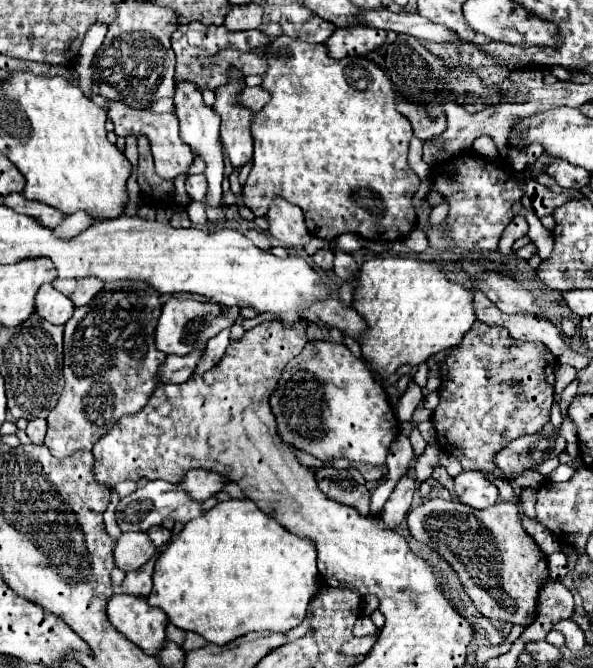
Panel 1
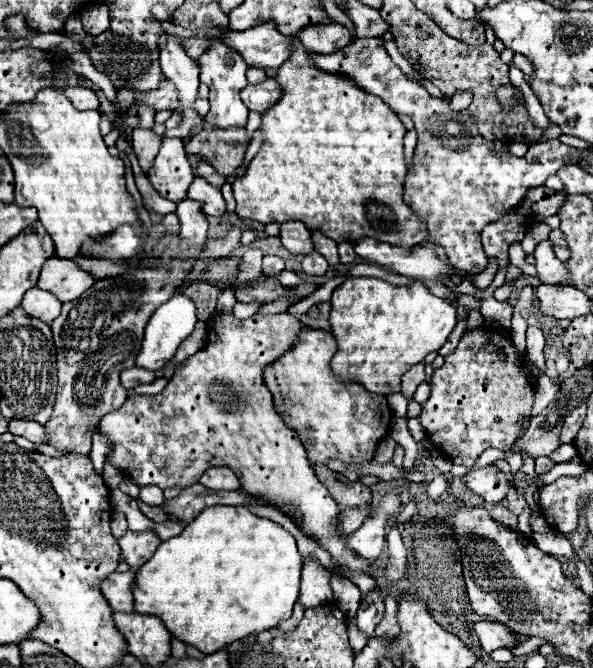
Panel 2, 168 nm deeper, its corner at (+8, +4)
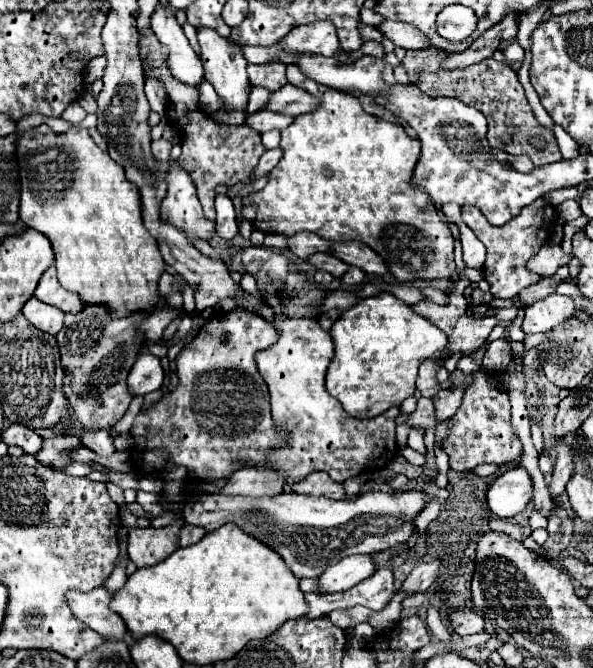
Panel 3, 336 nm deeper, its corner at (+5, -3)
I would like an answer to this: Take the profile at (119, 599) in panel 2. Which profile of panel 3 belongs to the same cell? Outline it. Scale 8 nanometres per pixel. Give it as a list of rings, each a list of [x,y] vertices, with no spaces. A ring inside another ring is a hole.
[[[103,586],[99,590],[91,590],[87,594],[67,592],[67,602],[69,602],[73,614],[81,622],[87,622],[87,626],[91,626],[101,636],[125,640],[129,630],[125,626],[123,618],[109,608],[111,598],[113,598],[113,592],[109,592]]]

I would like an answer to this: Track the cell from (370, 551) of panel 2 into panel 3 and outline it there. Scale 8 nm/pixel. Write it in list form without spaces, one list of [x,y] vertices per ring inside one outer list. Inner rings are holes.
[[[353,554],[345,556],[337,564],[329,566],[321,576],[319,576],[319,588],[323,594],[331,592],[345,592],[353,588],[355,584],[363,582],[371,574],[375,574],[375,562],[373,554]]]

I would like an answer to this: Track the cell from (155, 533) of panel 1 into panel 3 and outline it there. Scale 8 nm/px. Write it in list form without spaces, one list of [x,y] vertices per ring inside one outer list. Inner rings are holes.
[[[185,524],[179,532],[179,546],[191,546],[195,542],[199,542],[203,536],[205,536],[207,530],[199,528],[199,526],[191,526],[191,524]]]

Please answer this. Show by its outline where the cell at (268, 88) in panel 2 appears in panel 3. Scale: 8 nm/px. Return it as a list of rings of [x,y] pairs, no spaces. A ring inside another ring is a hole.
[[[285,84],[283,88],[271,92],[269,102],[265,104],[265,110],[277,112],[277,114],[287,114],[287,116],[299,116],[305,112],[315,110],[315,98],[307,94],[303,88]]]

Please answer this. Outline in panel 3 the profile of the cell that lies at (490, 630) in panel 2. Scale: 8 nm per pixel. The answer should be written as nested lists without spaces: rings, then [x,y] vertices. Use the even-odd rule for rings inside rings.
[[[475,612],[451,614],[451,622],[453,622],[453,630],[461,636],[483,632],[483,616],[475,614]]]

